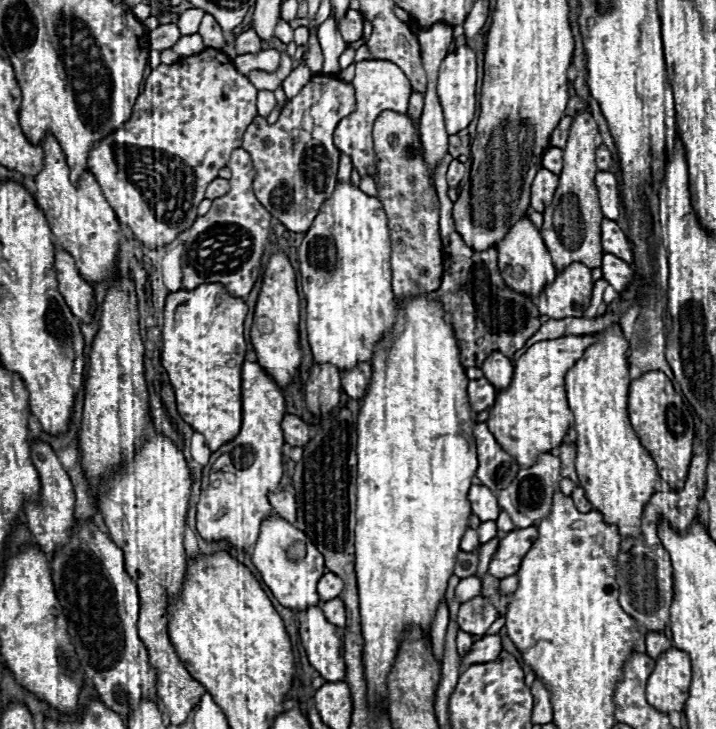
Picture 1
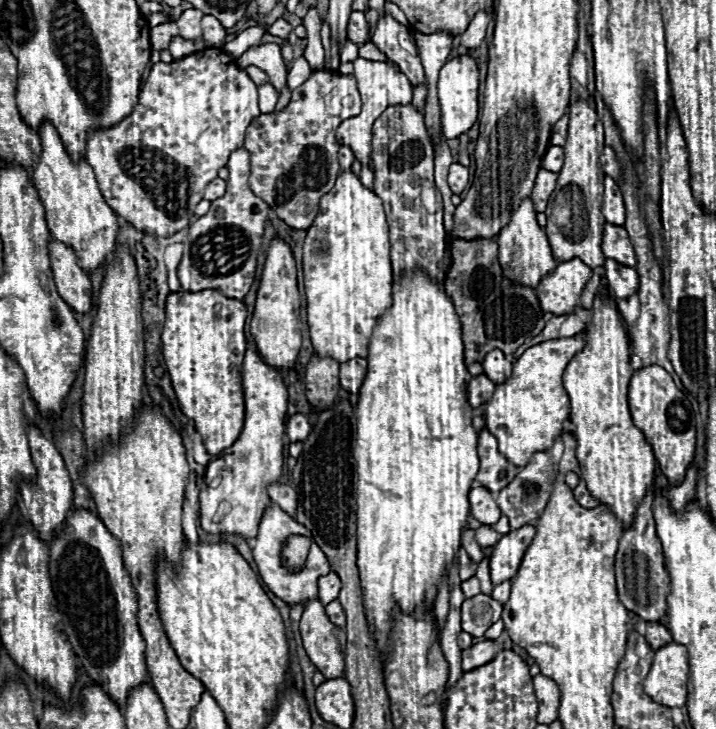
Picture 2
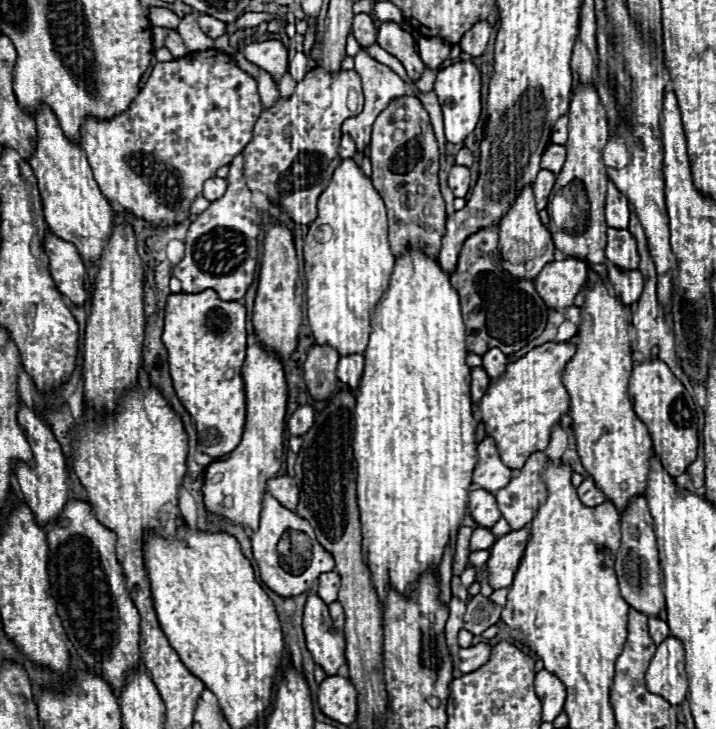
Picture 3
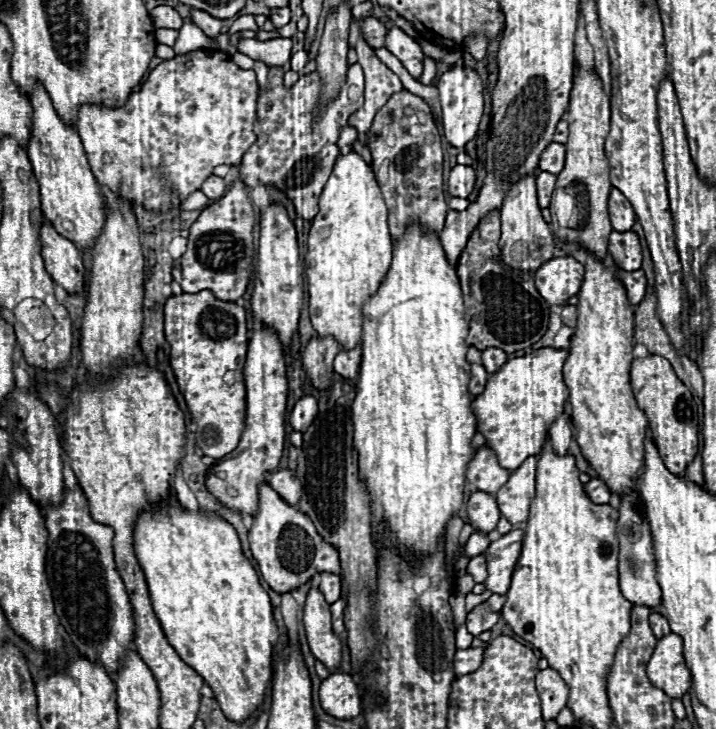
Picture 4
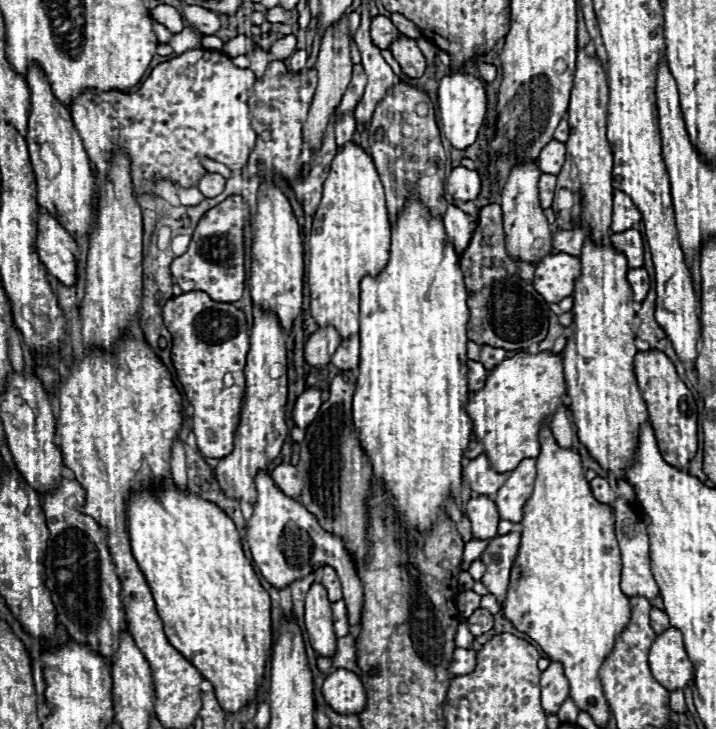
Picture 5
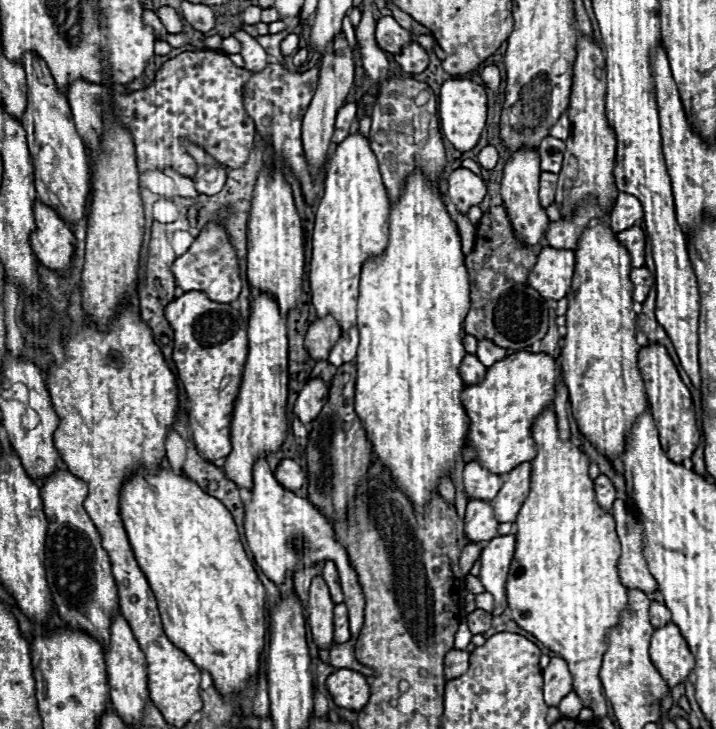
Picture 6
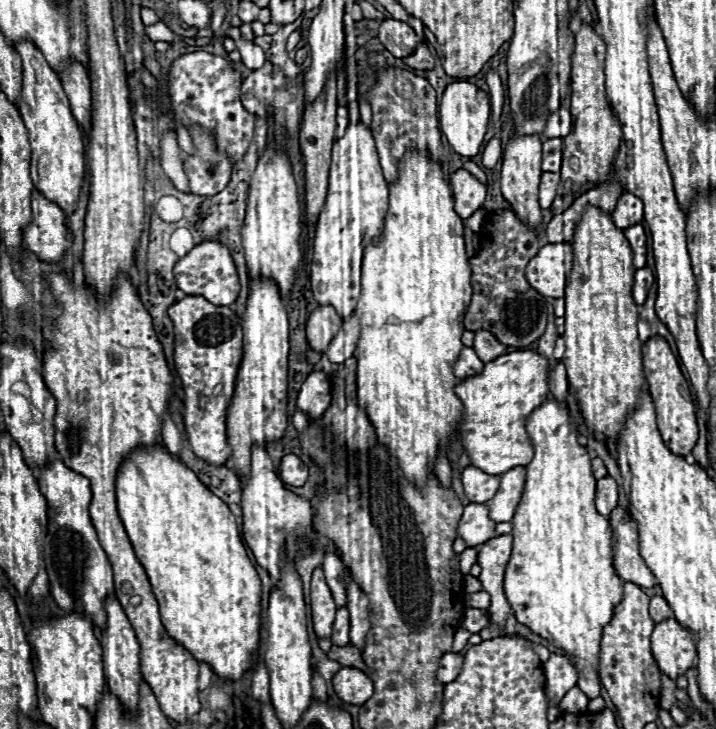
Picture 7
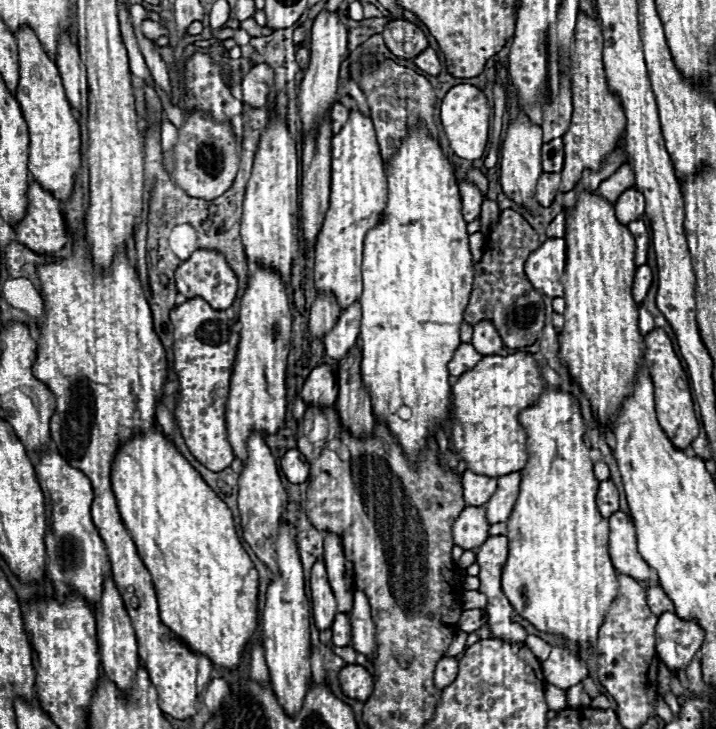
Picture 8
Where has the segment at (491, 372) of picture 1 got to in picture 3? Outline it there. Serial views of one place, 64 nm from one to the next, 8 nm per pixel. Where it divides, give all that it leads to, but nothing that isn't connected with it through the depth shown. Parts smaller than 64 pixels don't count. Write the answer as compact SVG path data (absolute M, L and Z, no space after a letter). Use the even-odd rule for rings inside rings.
M492 348L482 356L482 366L490 378L498 378L504 372L506 364L508 364L508 356L502 354L498 348Z

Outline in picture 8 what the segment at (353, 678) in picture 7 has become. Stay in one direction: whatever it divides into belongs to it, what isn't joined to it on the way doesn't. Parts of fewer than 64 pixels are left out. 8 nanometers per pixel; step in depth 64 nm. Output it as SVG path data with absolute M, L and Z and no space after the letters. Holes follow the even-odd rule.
M346 664L340 670L340 688L348 698L356 700L368 700L368 696L374 690L374 678L372 674L358 664Z

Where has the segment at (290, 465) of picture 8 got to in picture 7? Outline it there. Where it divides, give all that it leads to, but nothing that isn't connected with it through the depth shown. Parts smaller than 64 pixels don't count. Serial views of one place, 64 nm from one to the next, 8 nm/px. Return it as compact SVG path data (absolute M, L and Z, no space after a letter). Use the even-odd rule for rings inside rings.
M286 454L278 466L280 478L290 484L290 486L302 486L308 478L308 466L296 456L296 454Z

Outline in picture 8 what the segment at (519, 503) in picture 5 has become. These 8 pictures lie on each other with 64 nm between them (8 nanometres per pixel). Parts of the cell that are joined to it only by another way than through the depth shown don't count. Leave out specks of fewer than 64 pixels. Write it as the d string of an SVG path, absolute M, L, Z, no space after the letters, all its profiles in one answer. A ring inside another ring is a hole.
M510 472L506 476L498 478L498 488L492 494L492 498L484 504L486 508L486 520L490 524L496 522L506 522L514 502L516 502L516 494L518 494L518 486L520 486L520 472Z

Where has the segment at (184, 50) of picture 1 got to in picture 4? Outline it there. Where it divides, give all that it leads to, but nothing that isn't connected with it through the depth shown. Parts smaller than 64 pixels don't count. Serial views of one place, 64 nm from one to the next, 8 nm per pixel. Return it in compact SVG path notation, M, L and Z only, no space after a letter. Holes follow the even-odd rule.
M156 28L156 40L158 44L166 44L166 46L174 46L178 32L176 30L168 30L168 28Z

